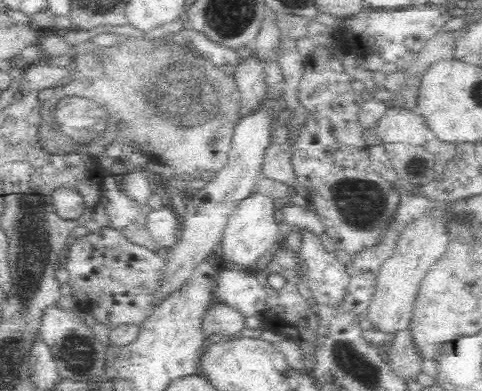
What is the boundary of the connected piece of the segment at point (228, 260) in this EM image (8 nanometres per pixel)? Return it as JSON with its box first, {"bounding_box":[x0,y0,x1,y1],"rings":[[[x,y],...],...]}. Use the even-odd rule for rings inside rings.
{"bounding_box":[218,193,282,273],"rings":[[[254,193],[239,201],[236,212],[229,221],[218,251],[218,262],[230,269],[240,269],[248,273],[256,272],[256,266],[265,262],[281,238],[282,227],[274,218],[276,203],[272,198]],[[248,269],[248,270],[247,270]]]}

